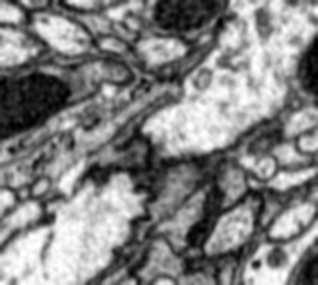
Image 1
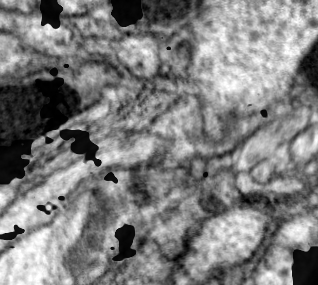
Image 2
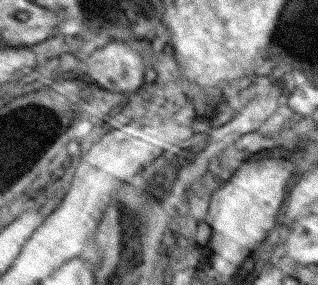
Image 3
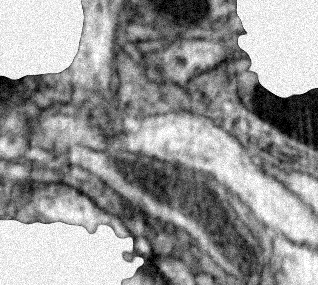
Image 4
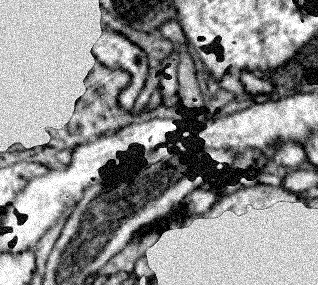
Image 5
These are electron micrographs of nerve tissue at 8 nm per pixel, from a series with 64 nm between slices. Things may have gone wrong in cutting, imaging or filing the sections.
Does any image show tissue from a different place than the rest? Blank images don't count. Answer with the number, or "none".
none

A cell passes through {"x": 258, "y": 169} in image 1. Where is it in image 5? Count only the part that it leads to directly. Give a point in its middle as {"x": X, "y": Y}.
{"x": 288, "y": 156}

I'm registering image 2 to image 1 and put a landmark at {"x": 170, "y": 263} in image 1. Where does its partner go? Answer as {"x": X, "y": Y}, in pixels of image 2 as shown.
{"x": 164, "y": 271}

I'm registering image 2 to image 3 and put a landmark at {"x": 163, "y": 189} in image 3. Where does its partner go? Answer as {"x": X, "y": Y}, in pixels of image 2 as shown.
{"x": 147, "y": 197}

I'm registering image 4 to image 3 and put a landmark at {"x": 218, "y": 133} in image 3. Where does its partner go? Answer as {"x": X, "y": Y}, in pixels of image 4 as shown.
{"x": 102, "y": 158}

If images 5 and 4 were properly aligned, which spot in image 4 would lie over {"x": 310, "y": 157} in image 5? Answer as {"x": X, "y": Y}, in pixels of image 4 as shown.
{"x": 13, "y": 153}

